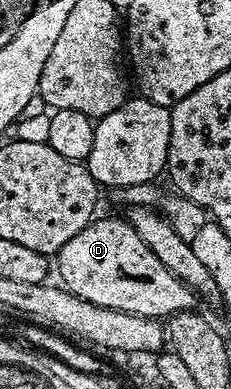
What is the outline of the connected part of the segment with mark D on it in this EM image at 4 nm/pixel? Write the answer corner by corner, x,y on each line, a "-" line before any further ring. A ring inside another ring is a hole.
105,217
90,221
87,227
83,227
83,231
79,231
79,235
75,235
75,239
67,239
67,243
63,243
63,247
55,254
55,273
61,276
60,284
68,289
70,293
75,294
79,299
83,299
87,303
95,303
99,307
107,307
108,309
118,309
119,311
127,311
131,315
143,315
144,317
156,317
158,319
168,319
173,314
192,310
194,308
193,300
195,294
193,290
188,289
179,279
175,279
175,275
171,275
171,271
167,271
167,267
163,267
163,263
159,263
159,259
155,255
155,251
151,251
151,247
147,247
147,243
143,243
143,239
139,239
139,235
131,226
128,220
117,217

